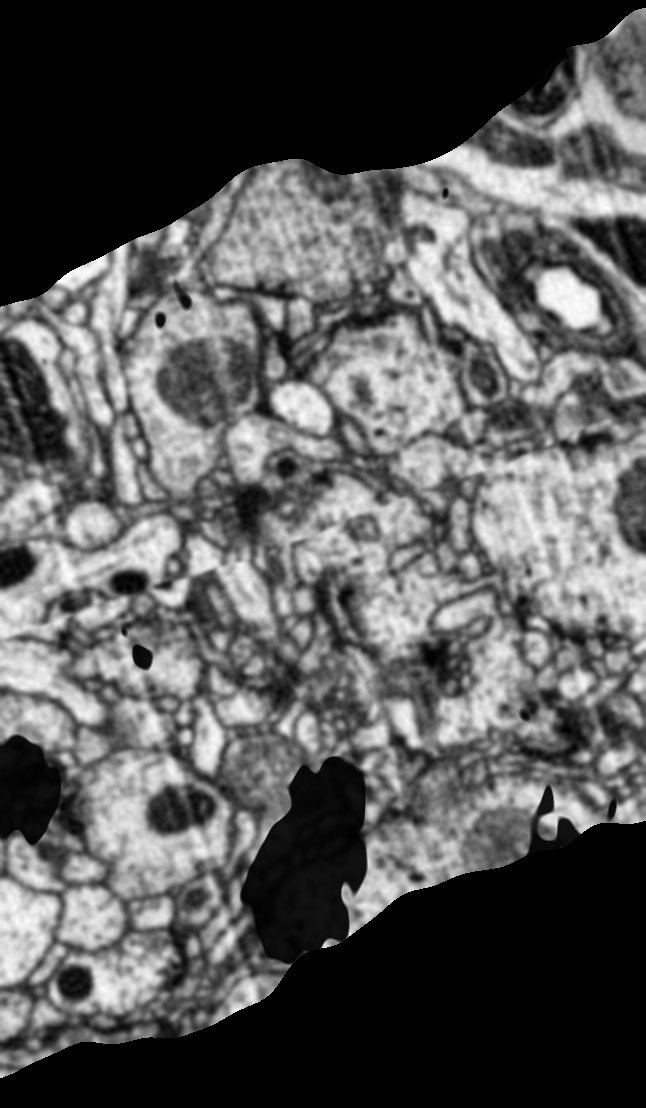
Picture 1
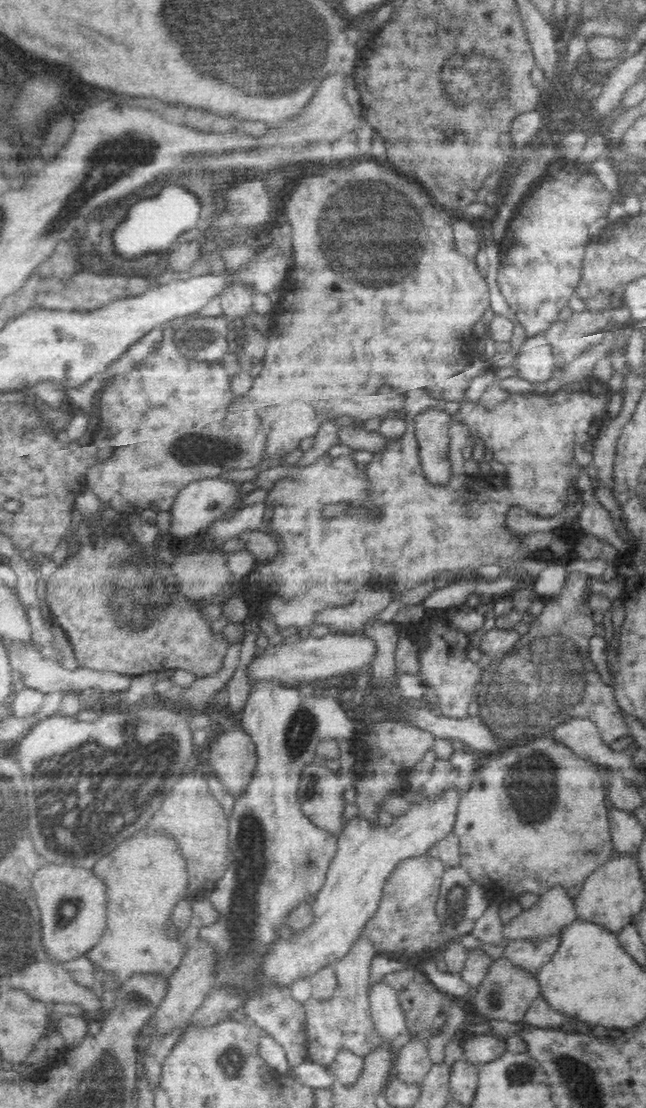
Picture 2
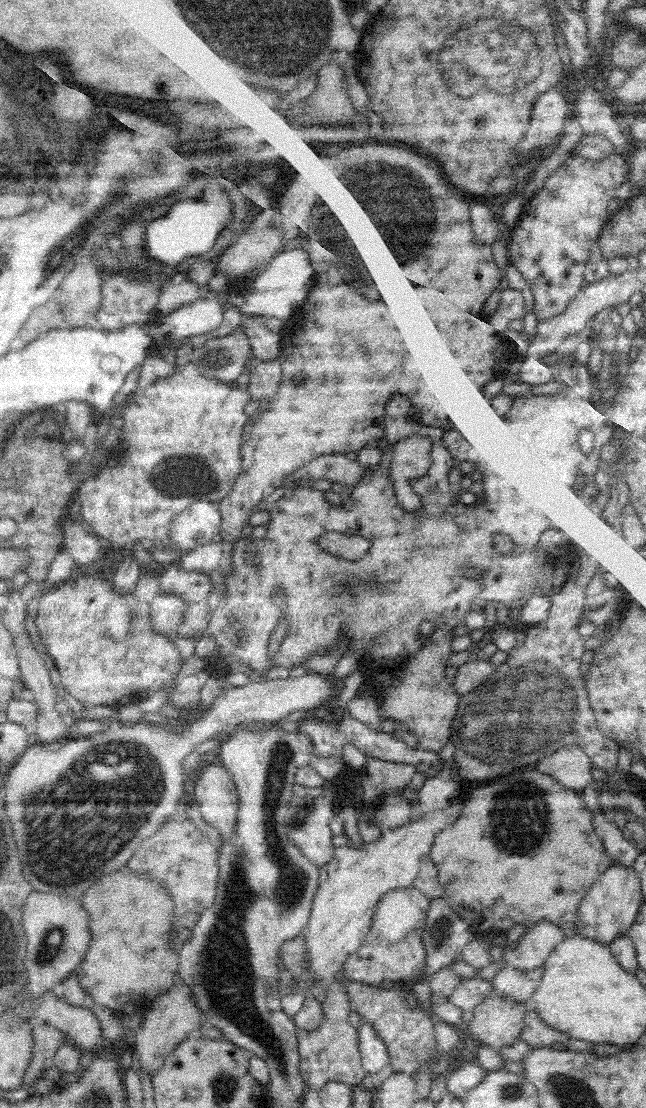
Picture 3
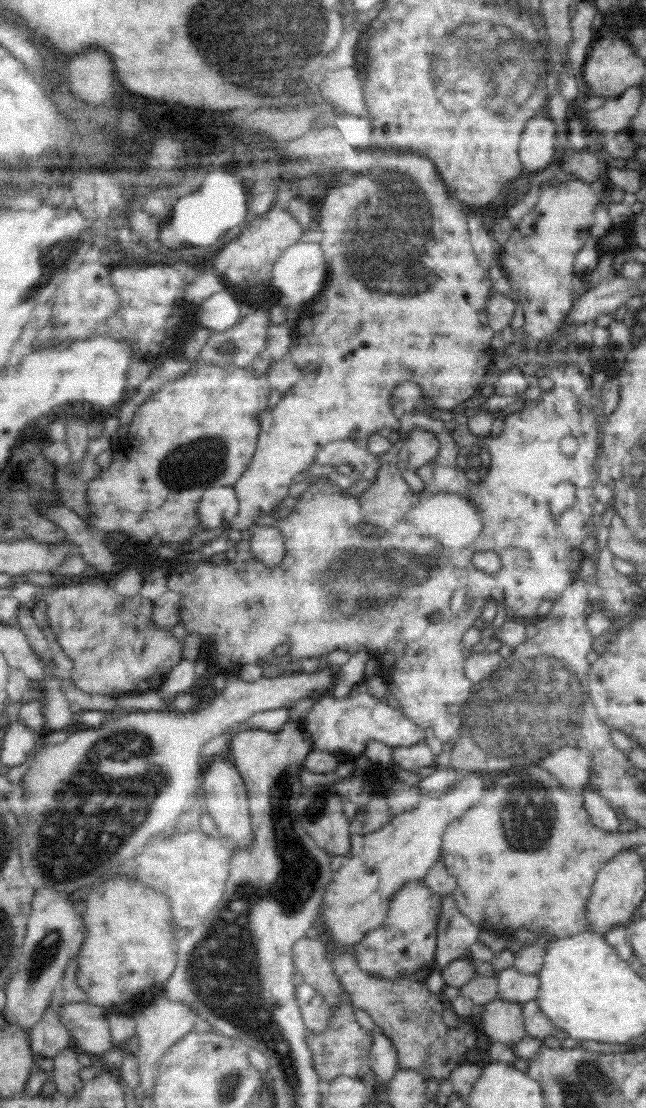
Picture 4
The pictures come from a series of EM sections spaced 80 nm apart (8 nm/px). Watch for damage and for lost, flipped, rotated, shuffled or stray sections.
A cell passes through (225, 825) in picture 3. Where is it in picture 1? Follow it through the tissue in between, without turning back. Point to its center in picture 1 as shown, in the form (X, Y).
(88, 525)

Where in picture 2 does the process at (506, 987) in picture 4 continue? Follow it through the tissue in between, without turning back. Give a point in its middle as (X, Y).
(531, 955)

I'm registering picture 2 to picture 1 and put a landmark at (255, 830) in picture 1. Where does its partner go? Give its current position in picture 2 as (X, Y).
(578, 717)

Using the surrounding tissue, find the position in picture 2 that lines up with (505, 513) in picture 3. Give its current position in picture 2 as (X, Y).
(520, 488)

